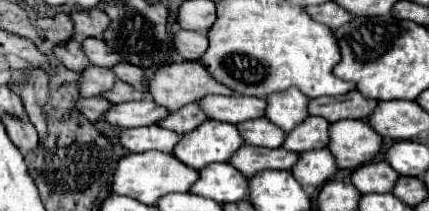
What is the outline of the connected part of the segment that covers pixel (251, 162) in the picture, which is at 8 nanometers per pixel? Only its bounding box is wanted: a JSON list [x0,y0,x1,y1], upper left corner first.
[228,146,298,178]

